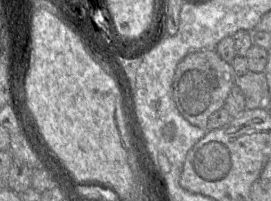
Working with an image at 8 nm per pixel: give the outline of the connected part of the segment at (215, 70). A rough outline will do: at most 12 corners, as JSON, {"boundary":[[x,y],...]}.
{"boundary":[[216,50],[188,53],[172,98],[190,124],[207,129],[235,80]]}

